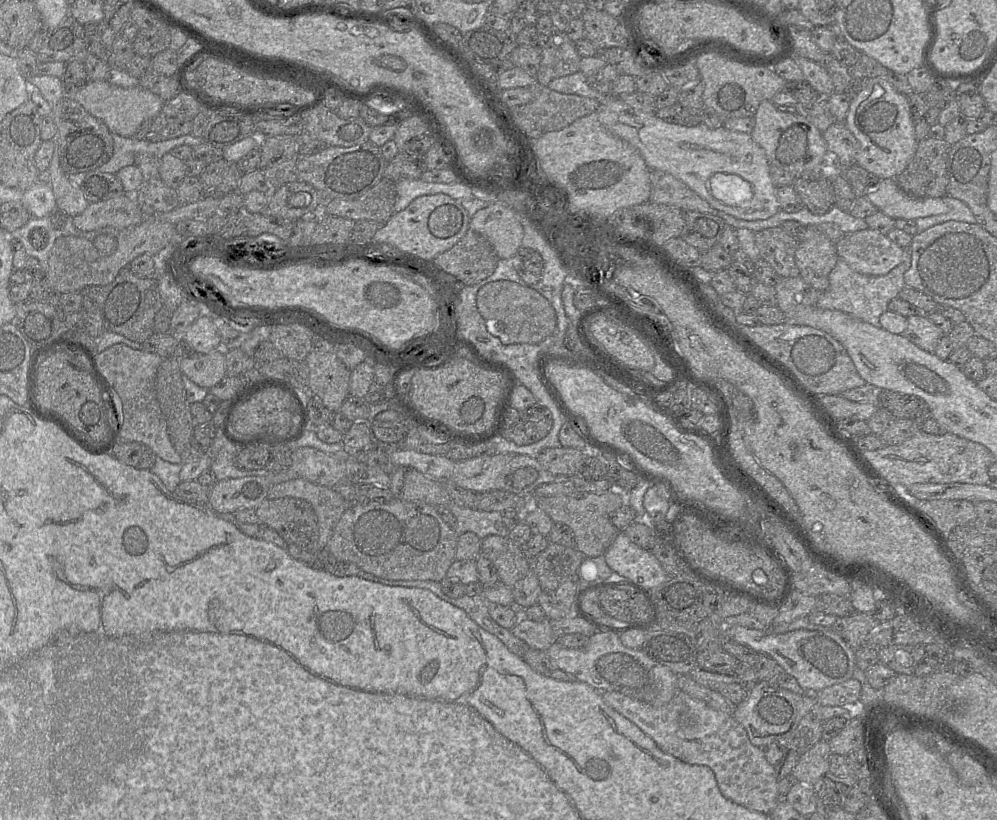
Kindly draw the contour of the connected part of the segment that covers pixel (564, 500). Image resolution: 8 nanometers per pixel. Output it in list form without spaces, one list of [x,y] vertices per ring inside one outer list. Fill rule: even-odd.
[[[611,489],[602,494],[570,494],[537,498],[532,506],[543,510],[554,523],[567,525],[573,532],[575,548],[585,557],[604,555],[618,531],[610,521],[610,514],[625,504],[625,494]]]

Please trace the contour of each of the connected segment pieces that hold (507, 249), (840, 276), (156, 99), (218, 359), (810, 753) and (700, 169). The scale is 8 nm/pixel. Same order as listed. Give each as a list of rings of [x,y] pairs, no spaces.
[[[492,199],[488,207],[478,210],[470,219],[469,229],[486,238],[499,259],[507,259],[514,256],[521,247],[524,230],[520,222],[520,215],[522,214],[517,213],[512,207]]]
[[[904,249],[903,261],[883,276],[864,275],[852,270],[843,260],[837,261],[830,272],[829,286],[819,293],[816,306],[821,309],[837,310],[847,313],[857,319],[874,326],[880,326],[880,316],[886,310],[891,300],[898,297],[905,287],[904,274],[911,266],[909,249]]]
[[[107,80],[88,81],[68,95],[71,95],[88,113],[101,120],[112,134],[123,137],[134,137],[142,123],[158,115],[164,106],[162,98],[140,85],[125,88]]]
[[[215,349],[207,354],[179,360],[182,374],[198,386],[209,389],[225,376],[225,350]]]
[[[820,740],[800,756],[792,775],[809,786],[817,786],[829,771],[829,757],[832,754],[829,741]]]
[[[604,97],[597,112],[602,125],[634,147],[650,170],[660,170],[672,175],[713,209],[746,221],[766,220],[780,210],[776,196],[777,187],[772,182],[766,154],[750,134],[731,131],[724,127],[709,129],[704,124],[687,127],[667,123],[658,118],[655,113],[644,113],[633,109],[618,97]]]

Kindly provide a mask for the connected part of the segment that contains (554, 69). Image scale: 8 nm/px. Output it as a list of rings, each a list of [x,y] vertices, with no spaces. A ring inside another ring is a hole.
[[[554,30],[543,47],[541,47],[541,63],[535,76],[543,86],[557,78],[580,71],[581,56],[575,43],[566,32]]]

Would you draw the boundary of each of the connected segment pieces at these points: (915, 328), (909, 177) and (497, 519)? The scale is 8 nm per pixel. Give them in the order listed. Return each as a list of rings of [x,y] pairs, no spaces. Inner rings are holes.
[[[917,314],[907,317],[907,327],[902,335],[920,349],[934,353],[940,338],[945,334],[926,314]]]
[[[926,138],[918,142],[916,153],[906,169],[896,176],[898,187],[912,198],[943,198],[947,195],[947,153],[949,145],[944,139]]]
[[[455,503],[447,506],[456,518],[456,532],[459,535],[472,532],[481,540],[490,535],[507,536],[509,529],[502,520],[502,512],[482,511]]]

